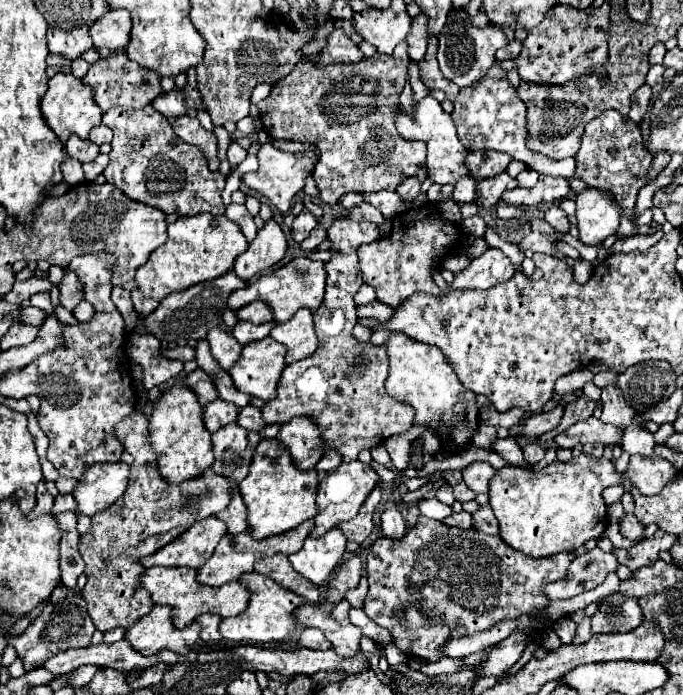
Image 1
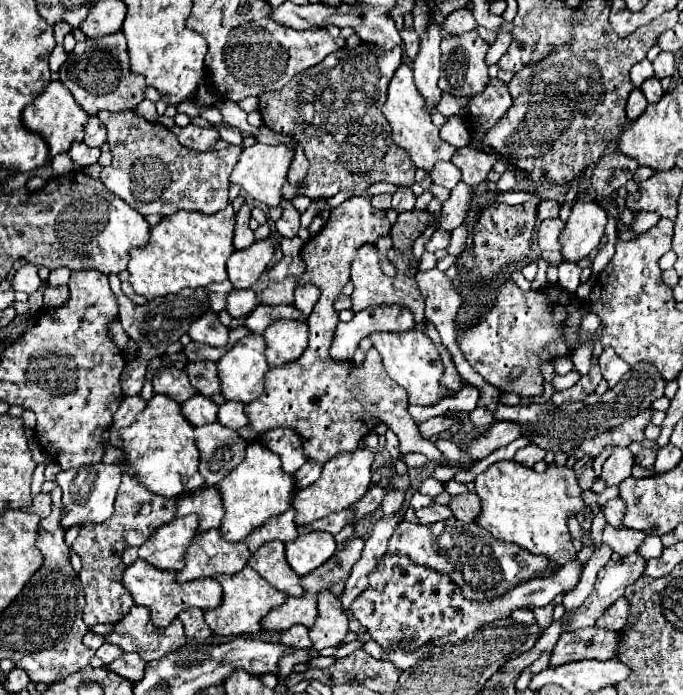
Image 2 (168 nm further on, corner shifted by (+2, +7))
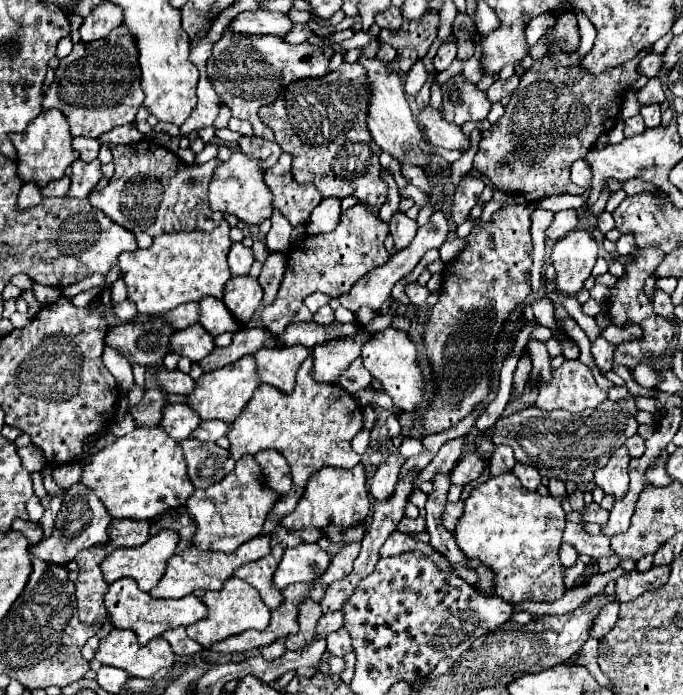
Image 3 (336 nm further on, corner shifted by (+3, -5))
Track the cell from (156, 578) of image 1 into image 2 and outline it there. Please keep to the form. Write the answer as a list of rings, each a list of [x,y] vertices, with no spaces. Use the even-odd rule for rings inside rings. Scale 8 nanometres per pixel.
[[[137,560],[137,562],[133,562],[131,566],[125,568],[121,584],[129,590],[129,594],[133,596],[137,606],[149,608],[155,628],[163,628],[163,626],[171,624],[171,620],[175,620],[177,614],[187,610],[187,608],[211,610],[211,608],[221,604],[221,586],[217,584],[217,580],[201,578],[201,580],[191,580],[191,582],[185,582],[185,584],[177,584],[175,582],[175,572],[157,570],[155,566],[147,564],[143,560]]]

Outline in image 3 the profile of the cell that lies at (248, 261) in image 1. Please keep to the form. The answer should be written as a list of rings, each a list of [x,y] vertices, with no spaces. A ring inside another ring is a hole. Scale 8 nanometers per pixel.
[[[250,274],[248,276],[234,276],[226,282],[226,290],[224,290],[222,300],[226,302],[230,312],[242,324],[246,324],[262,300],[262,286],[260,286],[258,278],[252,278]]]

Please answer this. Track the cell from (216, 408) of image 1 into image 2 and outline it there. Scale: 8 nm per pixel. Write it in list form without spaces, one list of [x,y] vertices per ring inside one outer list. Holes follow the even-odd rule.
[[[195,394],[191,400],[187,400],[187,402],[181,404],[183,418],[189,420],[191,426],[205,426],[205,424],[215,422],[217,410],[219,410],[219,406],[213,404],[213,402],[211,402],[207,396],[203,396],[203,394]]]

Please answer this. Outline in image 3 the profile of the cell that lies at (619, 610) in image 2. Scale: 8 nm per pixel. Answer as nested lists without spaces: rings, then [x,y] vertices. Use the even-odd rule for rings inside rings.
[[[610,602],[596,616],[594,626],[590,628],[590,638],[602,640],[612,630],[612,626],[616,624],[616,620],[618,620],[618,602]]]

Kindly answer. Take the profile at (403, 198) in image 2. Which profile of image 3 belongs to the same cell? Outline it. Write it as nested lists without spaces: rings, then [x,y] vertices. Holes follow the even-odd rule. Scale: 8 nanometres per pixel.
[[[396,212],[390,220],[390,234],[394,238],[396,250],[406,248],[410,244],[410,240],[416,236],[416,230],[418,230],[416,220],[410,220],[404,212]]]

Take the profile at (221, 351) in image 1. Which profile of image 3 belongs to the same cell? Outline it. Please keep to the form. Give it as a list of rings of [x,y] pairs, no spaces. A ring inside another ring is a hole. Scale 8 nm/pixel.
[[[194,324],[186,330],[178,330],[172,336],[170,348],[180,356],[190,358],[192,362],[200,362],[214,350],[214,336],[200,324]]]

